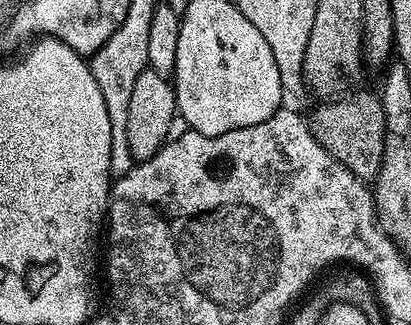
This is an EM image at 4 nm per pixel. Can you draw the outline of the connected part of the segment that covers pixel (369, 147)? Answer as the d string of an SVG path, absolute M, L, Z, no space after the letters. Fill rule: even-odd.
M363 91L360 95L354 95L320 102L320 107L309 115L309 122L313 137L334 159L341 161L341 165L345 165L345 169L359 179L371 181L382 165L386 141L385 109L378 94L370 95Z

